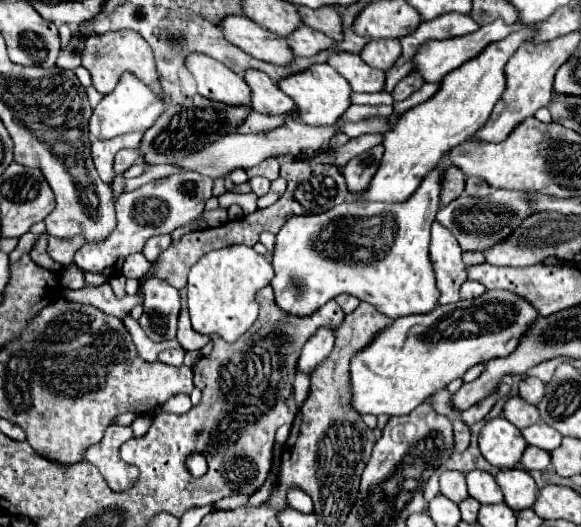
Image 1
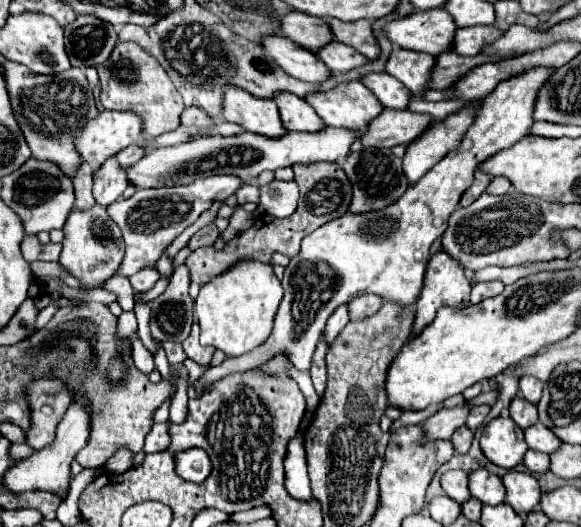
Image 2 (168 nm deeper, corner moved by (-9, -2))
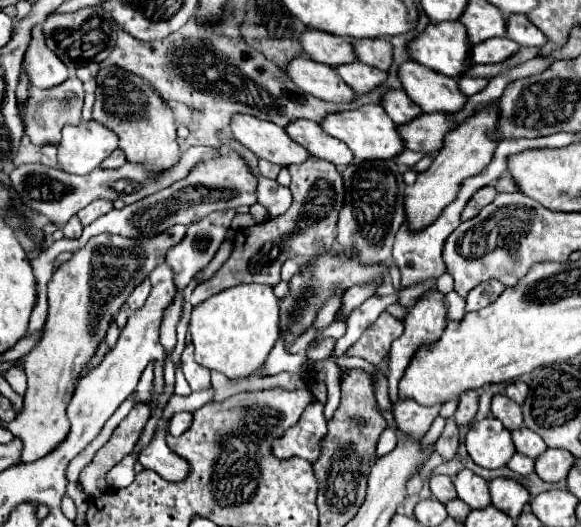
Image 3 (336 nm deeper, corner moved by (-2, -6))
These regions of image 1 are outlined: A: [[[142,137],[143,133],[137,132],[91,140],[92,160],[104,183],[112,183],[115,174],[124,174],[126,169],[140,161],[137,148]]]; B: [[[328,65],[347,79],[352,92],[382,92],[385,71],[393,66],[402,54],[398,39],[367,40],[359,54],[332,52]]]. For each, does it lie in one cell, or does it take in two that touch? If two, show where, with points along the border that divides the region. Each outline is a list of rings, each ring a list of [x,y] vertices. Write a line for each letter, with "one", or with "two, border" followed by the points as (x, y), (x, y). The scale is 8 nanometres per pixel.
A: two, border (136, 150), (133, 147), (124, 147), (113, 157), (112, 169), (115, 173)
B: two, border (359, 54), (367, 64), (384, 72)

